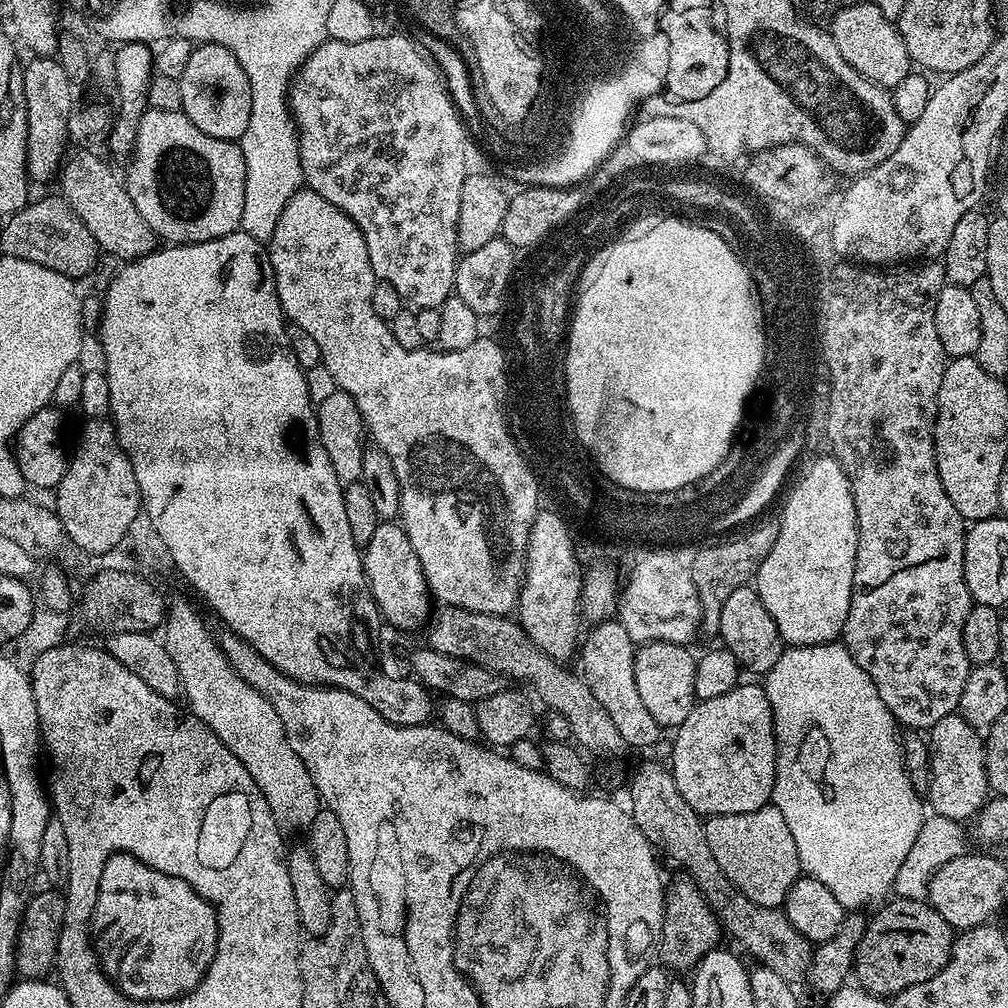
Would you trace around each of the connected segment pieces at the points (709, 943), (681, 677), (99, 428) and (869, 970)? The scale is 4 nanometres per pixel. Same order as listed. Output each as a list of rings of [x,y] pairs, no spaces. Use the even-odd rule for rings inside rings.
[[[683,878],[670,883],[664,889],[664,921],[660,923],[658,937],[659,963],[673,973],[691,973],[708,952],[717,947],[722,937],[720,920],[710,910],[706,898],[698,890],[691,878]],[[673,968],[673,969],[672,969]]]
[[[650,642],[637,647],[634,658],[634,682],[638,682],[638,694],[650,710],[654,722],[658,722],[661,729],[675,730],[682,722],[686,722],[686,714],[698,703],[694,694],[694,670],[696,669],[696,656],[688,653],[689,649],[683,644],[671,644],[670,642]]]
[[[88,418],[83,422],[84,429],[80,441],[75,441],[71,449],[66,474],[62,474],[62,482],[54,489],[54,511],[81,553],[100,556],[126,540],[131,523],[142,510],[142,501],[134,466],[118,442],[111,419]]]
[[[892,898],[880,907],[870,916],[868,929],[862,934],[862,942],[856,949],[854,980],[856,976],[855,983],[870,994],[891,998],[911,984],[934,978],[938,970],[947,966],[952,958],[954,930],[938,910],[922,900]]]

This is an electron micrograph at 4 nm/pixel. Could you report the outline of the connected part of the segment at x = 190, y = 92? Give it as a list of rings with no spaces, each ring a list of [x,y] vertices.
[[[200,44],[193,47],[190,62],[186,62],[186,70],[182,70],[179,78],[181,86],[181,109],[202,134],[210,134],[210,138],[240,141],[246,134],[246,126],[250,123],[250,78],[246,78],[246,70],[238,66],[238,58],[217,44]]]

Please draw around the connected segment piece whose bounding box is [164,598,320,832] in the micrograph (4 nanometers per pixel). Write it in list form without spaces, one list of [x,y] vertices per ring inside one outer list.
[[[176,598],[169,601],[166,608],[166,621],[164,624],[164,641],[169,651],[170,658],[174,661],[174,666],[178,669],[181,680],[181,691],[184,698],[187,698],[189,709],[205,722],[210,730],[217,734],[218,738],[230,750],[232,754],[247,772],[254,778],[255,784],[263,792],[267,805],[270,806],[271,813],[274,814],[276,823],[281,831],[290,832],[296,828],[306,828],[312,823],[314,814],[319,812],[320,799],[313,786],[309,771],[303,765],[298,754],[290,747],[290,742],[285,739],[285,731],[282,728],[282,720],[274,711],[267,698],[256,688],[252,688],[248,683],[239,678],[237,672],[225,658],[219,643],[206,628],[206,622],[201,614],[184,598]]]

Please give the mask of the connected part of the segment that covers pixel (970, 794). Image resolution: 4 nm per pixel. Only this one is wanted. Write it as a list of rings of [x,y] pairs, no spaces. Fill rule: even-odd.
[[[953,714],[942,718],[942,722],[938,722],[931,728],[927,742],[927,807],[942,818],[961,822],[971,821],[990,796],[981,733],[972,728],[970,722],[966,722],[960,715]]]

